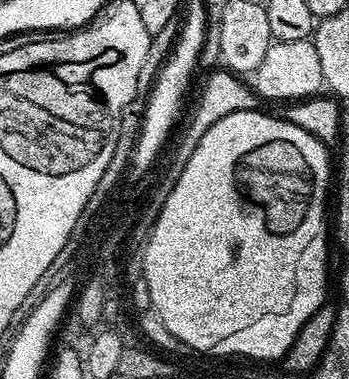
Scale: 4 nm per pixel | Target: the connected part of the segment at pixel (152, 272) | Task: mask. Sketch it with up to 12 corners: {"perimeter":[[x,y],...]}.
{"perimeter":[[201,137],[142,248],[184,348],[283,357],[328,298],[328,148]]}

